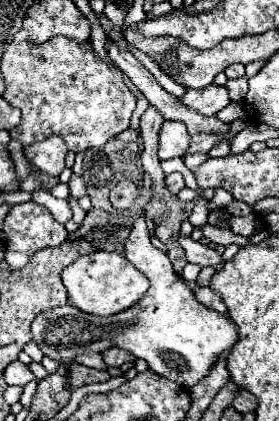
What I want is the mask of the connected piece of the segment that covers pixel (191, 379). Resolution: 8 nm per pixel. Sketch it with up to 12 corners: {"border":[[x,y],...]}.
{"border":[[144,215],[124,256],[144,300],[108,318],[36,318],[32,340],[68,364],[118,346],[184,388],[236,344],[150,246]]}

